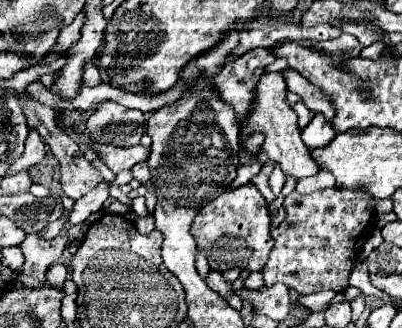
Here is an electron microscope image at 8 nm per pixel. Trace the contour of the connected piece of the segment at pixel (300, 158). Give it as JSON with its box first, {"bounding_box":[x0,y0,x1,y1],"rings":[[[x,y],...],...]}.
{"bounding_box":[240,72,318,180],"rings":[[[266,72],[256,88],[258,100],[254,104],[254,112],[246,118],[246,124],[242,126],[240,132],[240,140],[244,140],[246,136],[254,134],[254,132],[262,132],[266,136],[266,142],[262,144],[260,154],[256,156],[258,162],[266,162],[266,160],[274,160],[284,176],[290,176],[294,180],[306,178],[306,176],[314,176],[318,174],[318,164],[314,162],[314,158],[310,156],[310,150],[302,144],[300,138],[300,128],[296,124],[296,112],[290,108],[290,104],[286,104],[286,82],[282,72]]]}

